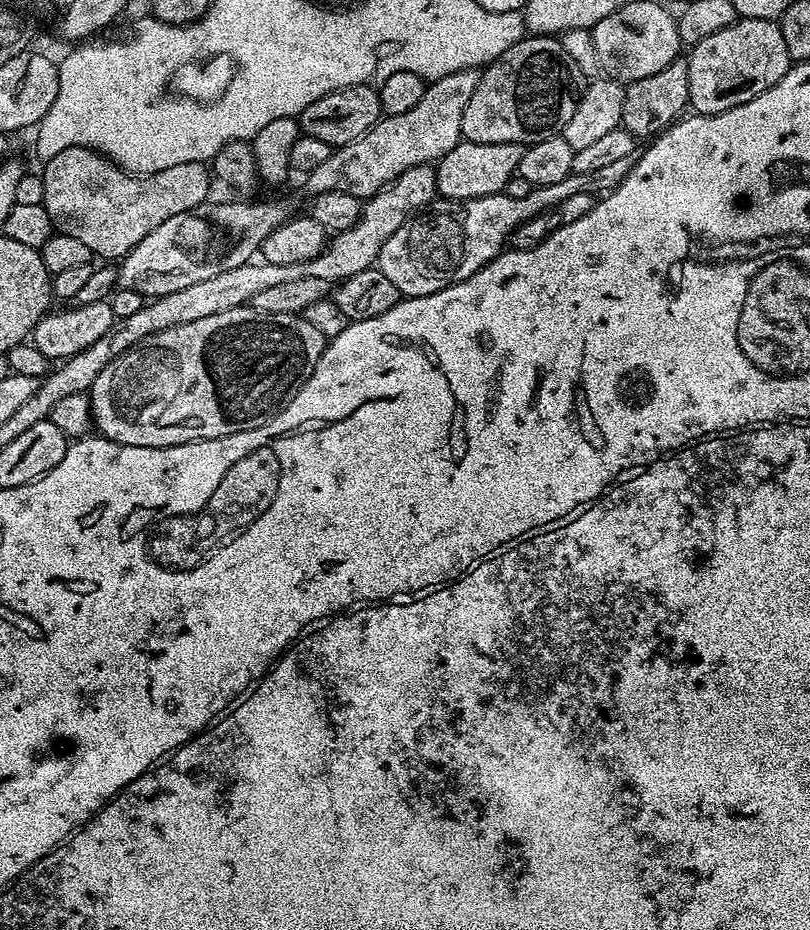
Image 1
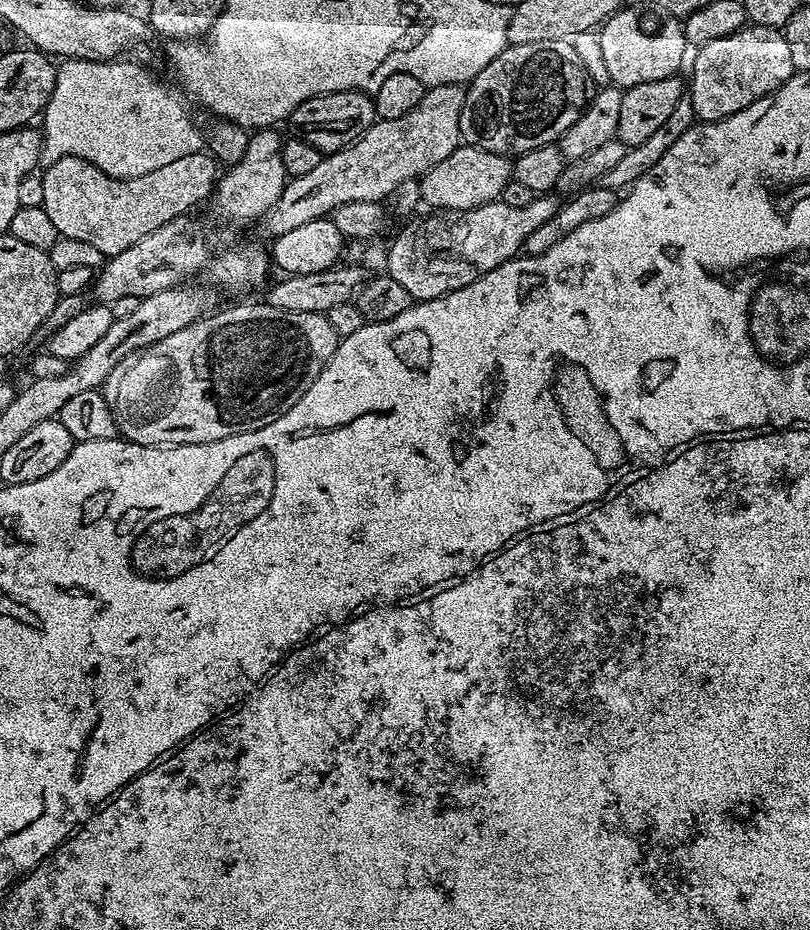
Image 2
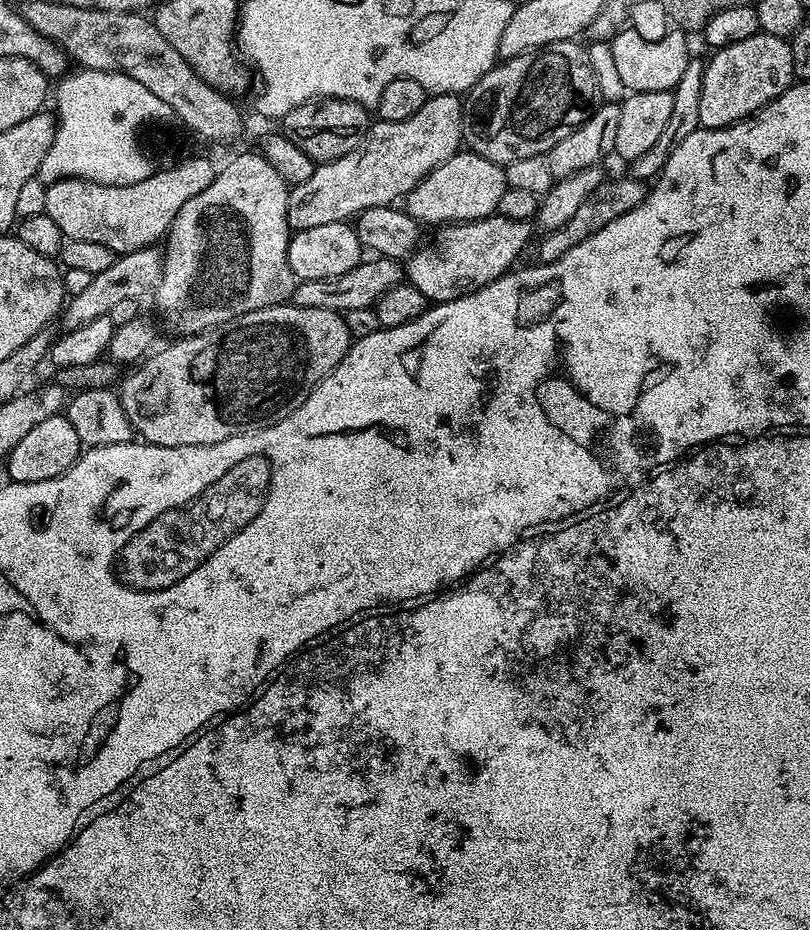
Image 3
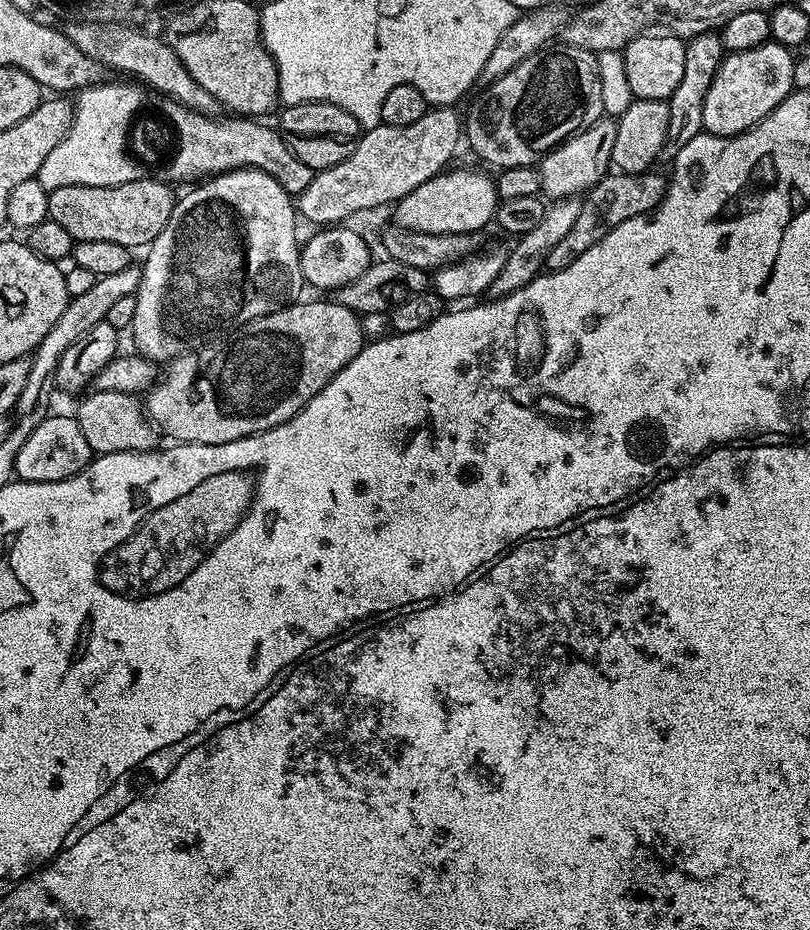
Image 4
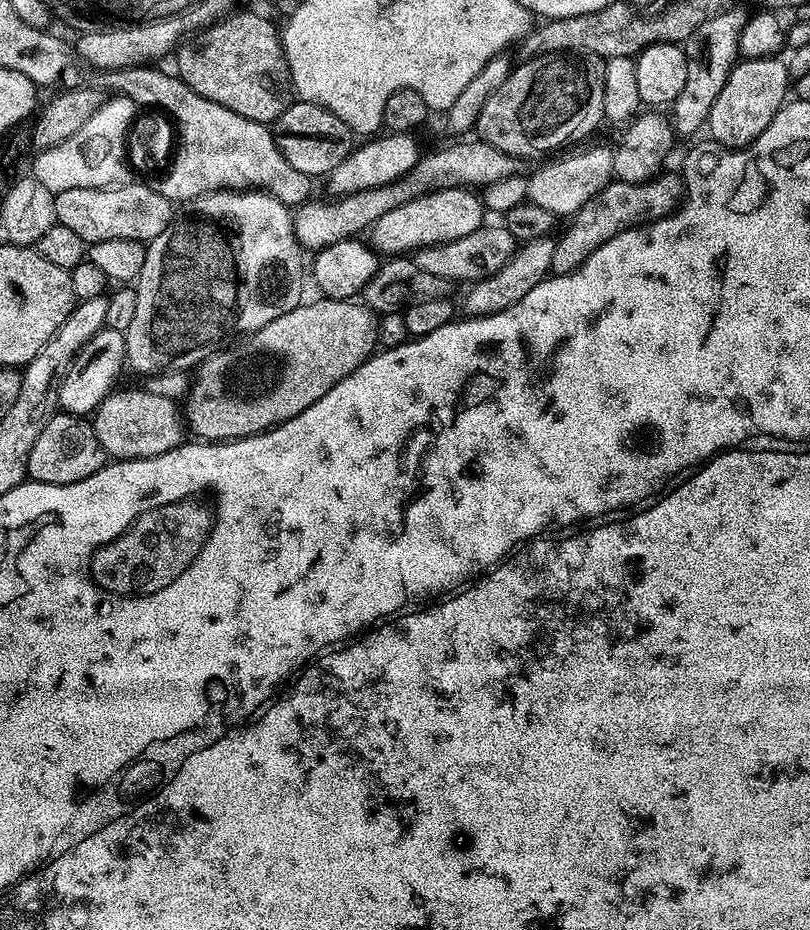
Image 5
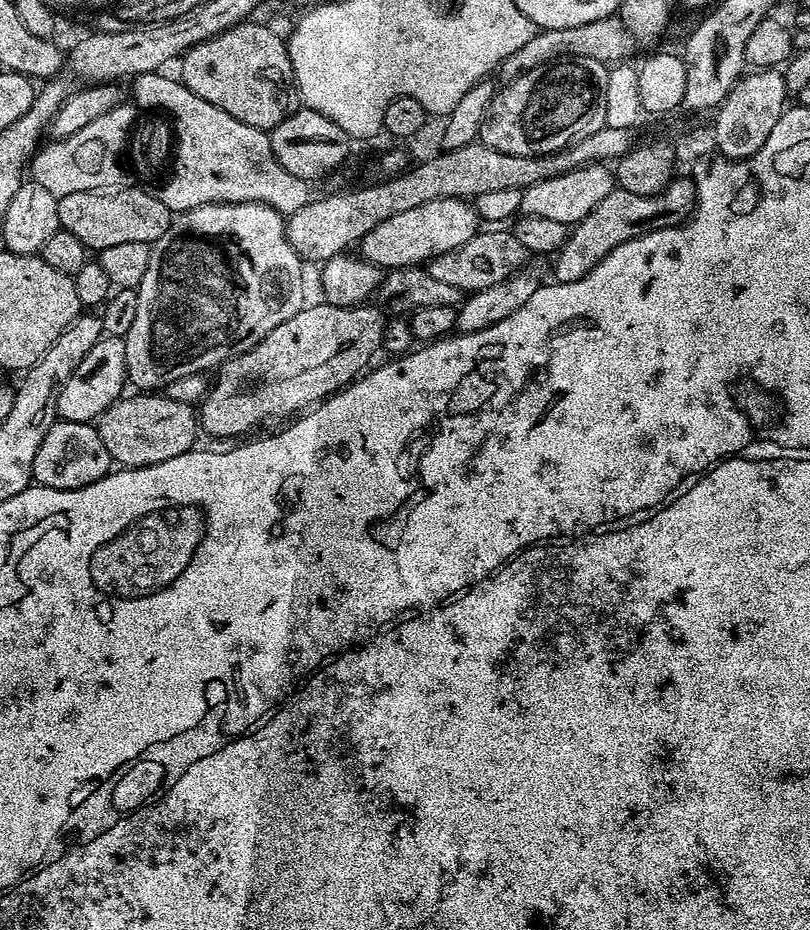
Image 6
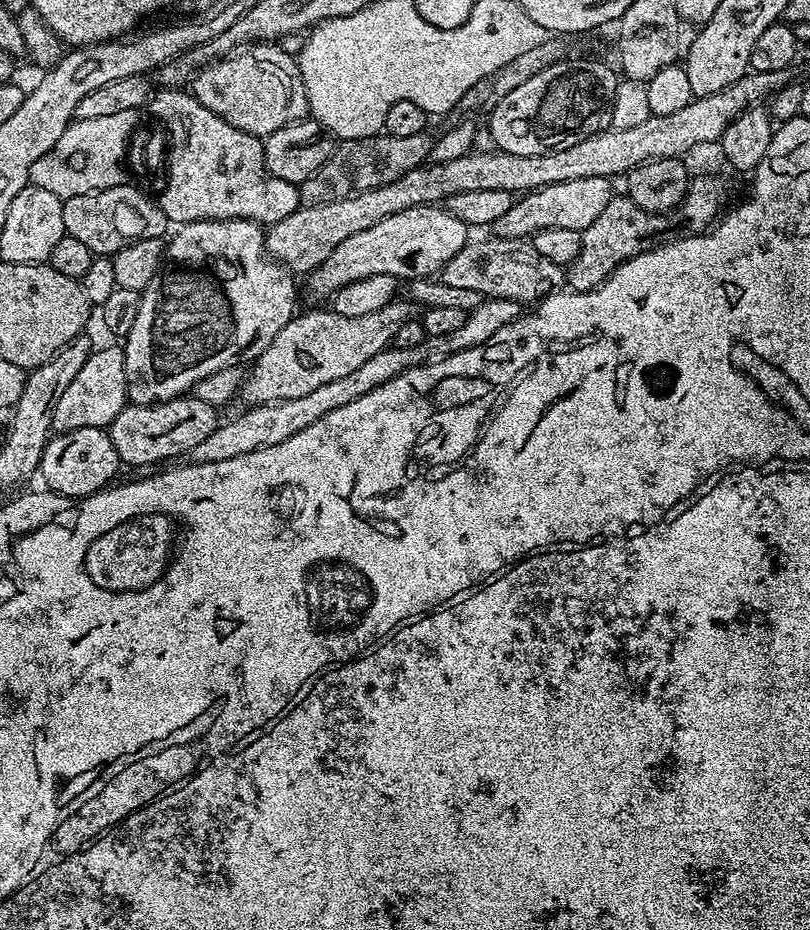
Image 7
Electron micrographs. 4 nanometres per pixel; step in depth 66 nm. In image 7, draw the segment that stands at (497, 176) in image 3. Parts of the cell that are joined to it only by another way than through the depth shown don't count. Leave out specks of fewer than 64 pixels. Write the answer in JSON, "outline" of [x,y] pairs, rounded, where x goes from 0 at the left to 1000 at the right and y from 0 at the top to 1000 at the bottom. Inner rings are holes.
{"outline":[[[522,219],[481,230],[481,234],[472,234],[472,239],[462,239],[462,243],[427,256],[427,260],[422,260],[412,273],[407,273],[407,277],[402,277],[402,282],[379,298],[380,310],[390,318],[409,320],[422,308],[462,295],[481,295],[494,303],[537,298],[548,289],[551,282],[565,273],[565,269],[580,261],[578,249],[579,242],[548,222]]]}

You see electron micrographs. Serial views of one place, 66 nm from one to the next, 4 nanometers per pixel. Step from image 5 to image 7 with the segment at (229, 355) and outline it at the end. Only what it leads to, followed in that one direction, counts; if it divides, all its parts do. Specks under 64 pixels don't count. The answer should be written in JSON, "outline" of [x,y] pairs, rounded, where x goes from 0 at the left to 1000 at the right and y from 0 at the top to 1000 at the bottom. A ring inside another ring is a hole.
{"outline":[[[490,320],[483,323],[477,329],[472,329],[472,333],[462,333],[459,338],[442,338],[442,342],[427,342],[427,338],[417,338],[409,333],[401,335],[375,335],[360,341],[358,346],[353,346],[353,351],[348,351],[348,355],[343,355],[343,360],[340,361],[338,368],[333,368],[333,372],[328,372],[328,376],[323,376],[323,381],[317,383],[315,387],[310,388],[311,396],[296,410],[296,419],[294,423],[294,430],[298,430],[298,435],[310,437],[312,434],[337,434],[344,430],[357,430],[358,428],[370,428],[373,424],[383,424],[386,419],[393,419],[393,415],[402,415],[402,411],[412,411],[412,406],[427,406],[427,402],[437,402],[437,398],[442,398],[442,394],[447,394],[447,389],[459,385],[462,381],[467,381],[473,374],[480,373],[484,370],[486,359],[494,356],[496,346],[514,346],[523,339],[525,330],[505,320]]]}

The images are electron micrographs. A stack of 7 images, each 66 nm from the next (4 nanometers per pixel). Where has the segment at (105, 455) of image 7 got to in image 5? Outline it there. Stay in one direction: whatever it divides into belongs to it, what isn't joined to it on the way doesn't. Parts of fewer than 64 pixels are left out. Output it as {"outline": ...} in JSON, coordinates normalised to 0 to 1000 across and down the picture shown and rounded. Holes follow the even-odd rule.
{"outline":[[[75,442],[64,447],[62,454],[57,454],[52,467],[47,467],[42,484],[37,484],[33,515],[53,520],[90,520],[101,518],[101,514],[111,514],[111,510],[127,503],[130,498],[128,485],[112,455],[107,451]]]}

